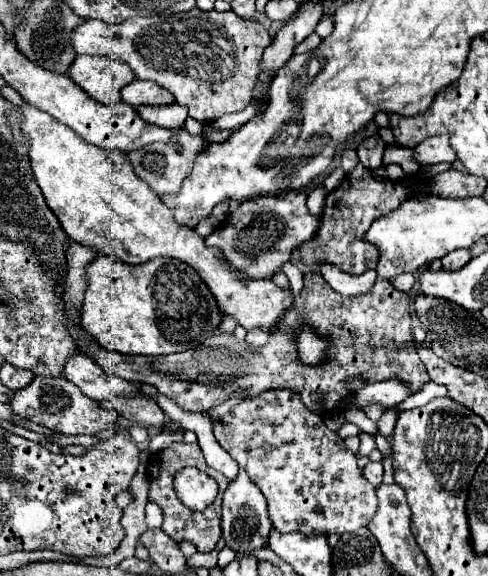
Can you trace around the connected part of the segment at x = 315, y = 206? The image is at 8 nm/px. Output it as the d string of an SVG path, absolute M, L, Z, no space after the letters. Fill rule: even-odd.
M318 186L318 188L310 190L310 192L308 192L308 210L310 210L312 214L322 214L326 196L328 196L328 192L326 192L324 186Z

